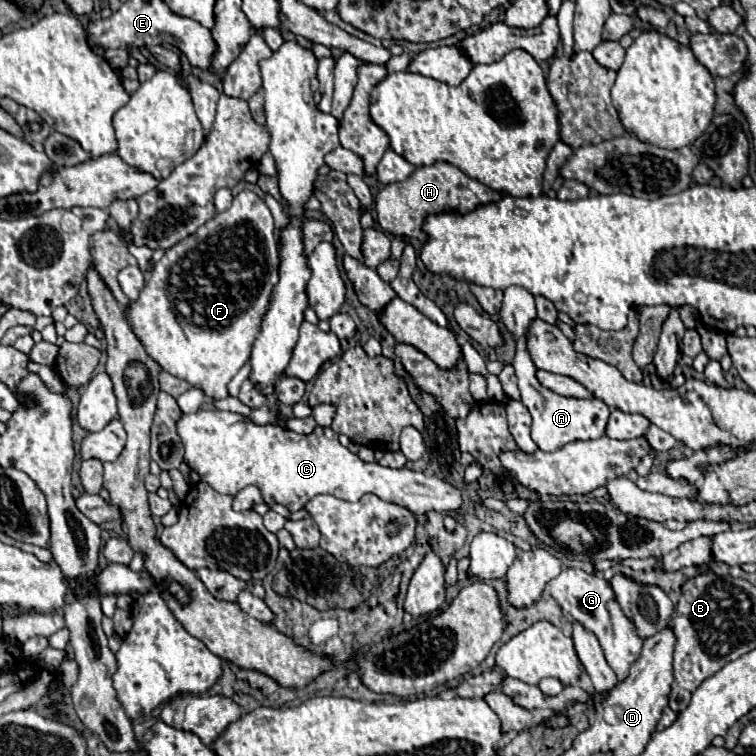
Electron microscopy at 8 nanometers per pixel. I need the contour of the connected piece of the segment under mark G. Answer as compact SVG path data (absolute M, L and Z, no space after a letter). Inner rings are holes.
M562 568L562 572L554 580L550 580L546 588L552 594L552 598L562 606L564 614L568 612L586 630L596 634L596 638L604 650L606 662L616 672L620 682L626 680L630 666L640 658L642 640L638 638L632 622L620 610L610 584L604 578L600 578L596 574L586 574L580 568Z

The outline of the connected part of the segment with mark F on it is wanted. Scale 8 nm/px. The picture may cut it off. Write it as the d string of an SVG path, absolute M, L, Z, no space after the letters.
M242 190L234 196L234 202L228 210L224 212L218 212L208 224L204 224L196 234L188 236L186 240L182 240L180 244L172 246L164 256L162 260L152 268L152 274L144 286L144 290L140 292L140 298L136 302L130 302L128 308L124 310L124 316L126 320L130 322L134 334L138 336L138 340L142 342L144 350L148 352L148 356L158 362L162 366L162 370L182 378L182 380L188 380L194 388L200 388L206 396L214 398L214 400L220 400L220 398L226 398L228 396L228 382L234 378L234 374L248 362L250 358L250 348L252 348L252 342L260 330L260 318L262 314L266 312L268 308L268 300L272 296L272 288L274 284L278 282L278 242L276 242L276 234L274 234L274 220L272 220L272 214L268 210L268 206L264 204L264 200L254 194L252 190Z

